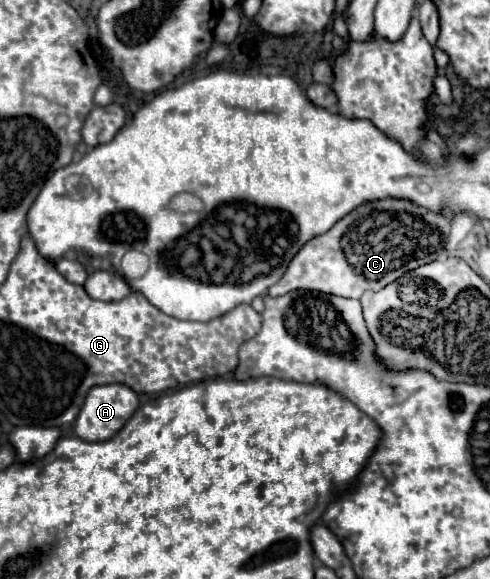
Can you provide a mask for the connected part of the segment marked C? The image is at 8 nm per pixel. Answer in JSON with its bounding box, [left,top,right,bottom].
[268,198,452,298]

